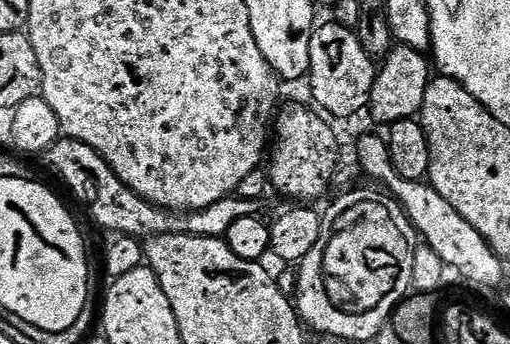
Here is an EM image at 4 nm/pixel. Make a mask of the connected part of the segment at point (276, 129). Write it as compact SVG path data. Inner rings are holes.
M292 103L285 107L285 105L277 112L275 120L272 125L272 144L270 147L270 156L272 159L268 161L268 179L271 186L275 187L276 190L280 191L284 196L296 199L298 203L314 203L314 200L325 195L326 191L329 189L332 179L336 173L338 167L338 161L340 159L340 145L338 143L338 137L335 131L324 121L326 120L319 112L316 112L313 108L306 108L302 105Z

